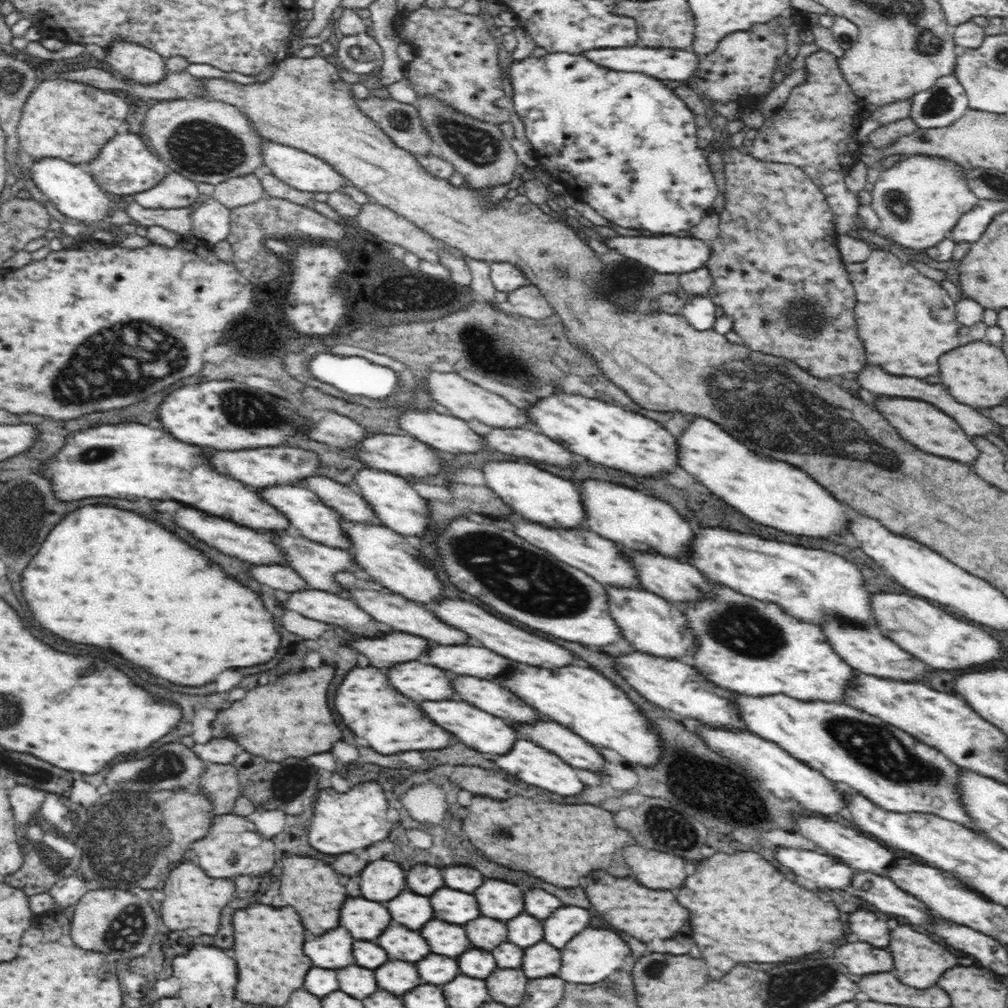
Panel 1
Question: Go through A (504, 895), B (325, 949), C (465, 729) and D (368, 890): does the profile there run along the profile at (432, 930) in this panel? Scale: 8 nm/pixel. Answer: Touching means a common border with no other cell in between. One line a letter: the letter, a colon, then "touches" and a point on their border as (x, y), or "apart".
A: apart
B: apart
C: apart
D: apart

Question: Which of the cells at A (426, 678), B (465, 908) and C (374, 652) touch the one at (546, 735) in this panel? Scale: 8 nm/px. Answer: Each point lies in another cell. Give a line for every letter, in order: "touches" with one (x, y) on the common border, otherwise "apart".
A: apart
B: apart
C: apart

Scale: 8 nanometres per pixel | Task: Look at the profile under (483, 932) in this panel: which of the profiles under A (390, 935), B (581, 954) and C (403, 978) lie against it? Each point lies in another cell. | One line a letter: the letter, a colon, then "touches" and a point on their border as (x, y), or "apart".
A: apart
B: apart
C: apart

